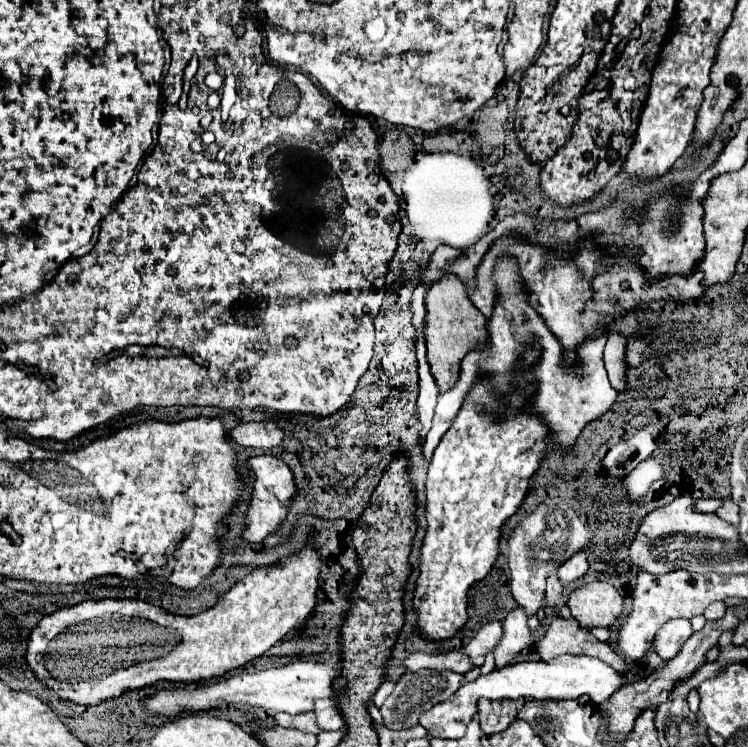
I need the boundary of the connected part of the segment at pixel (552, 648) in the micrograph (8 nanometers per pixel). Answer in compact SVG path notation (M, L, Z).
M555 615L549 621L545 635L535 645L535 649L537 649L541 661L549 661L563 653L589 655L589 657L601 659L603 663L611 665L615 671L619 671L623 675L629 673L629 665L613 651L613 647L609 643L595 639L589 633L589 629L581 627L575 619L565 619L561 615Z

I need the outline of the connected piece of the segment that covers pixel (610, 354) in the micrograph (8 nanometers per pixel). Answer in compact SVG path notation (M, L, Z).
M611 333L605 345L605 369L609 373L609 381L613 389L625 389L625 351L627 339L619 333Z

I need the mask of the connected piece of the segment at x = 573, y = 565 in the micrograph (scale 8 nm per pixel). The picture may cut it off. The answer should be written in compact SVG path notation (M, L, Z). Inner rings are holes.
M577 551L571 559L567 559L565 563L559 565L557 575L559 575L559 579L561 579L563 585L565 585L565 583L569 583L569 581L575 581L575 579L583 577L583 575L587 573L587 569L589 569L587 553L585 553L585 551Z

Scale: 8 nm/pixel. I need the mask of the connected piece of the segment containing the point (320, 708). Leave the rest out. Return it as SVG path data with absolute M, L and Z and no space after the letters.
M317 699L313 713L317 719L317 727L321 731L335 731L345 727L345 721L337 713L337 705L333 699Z

